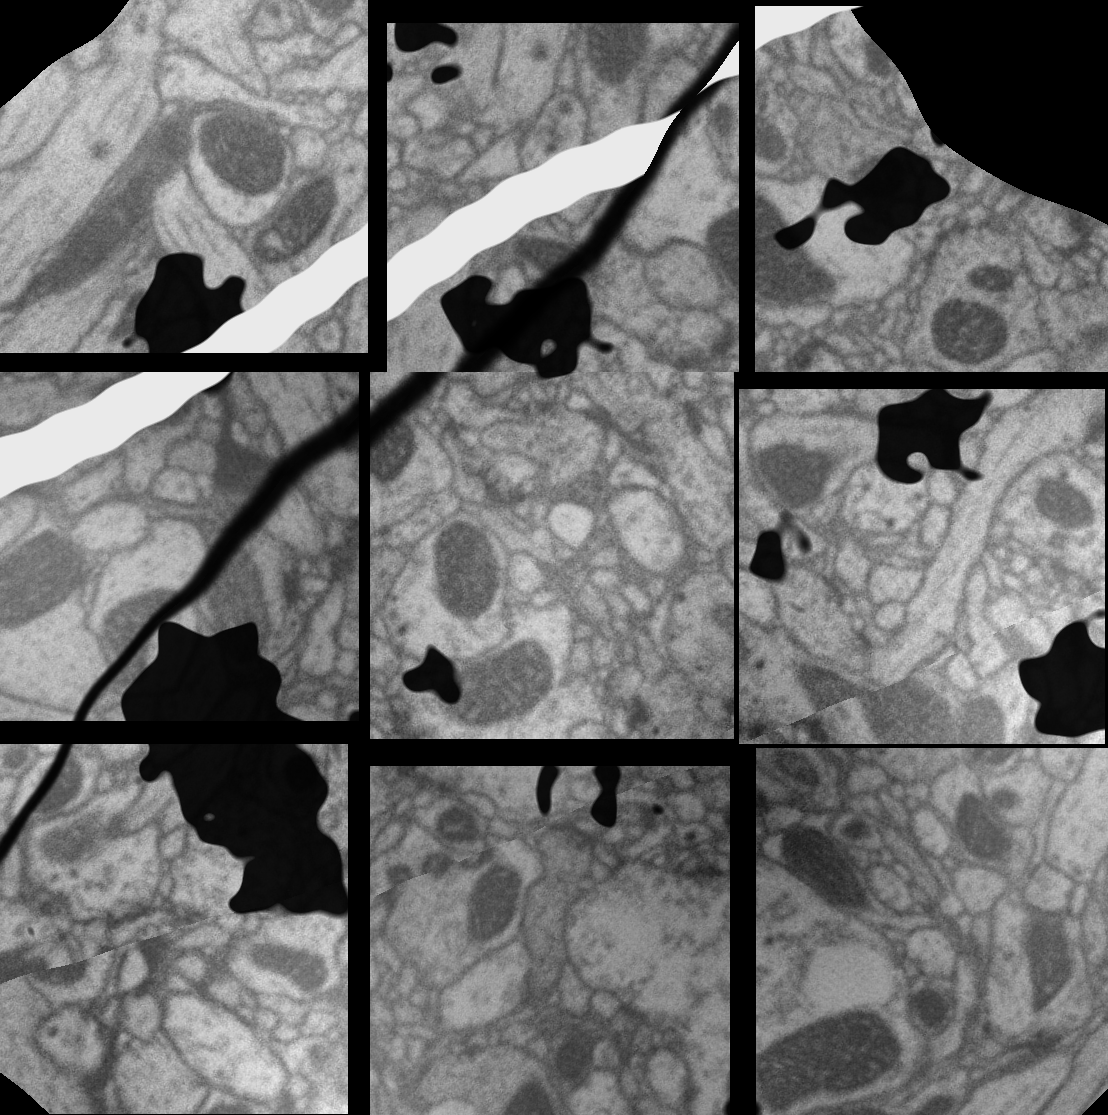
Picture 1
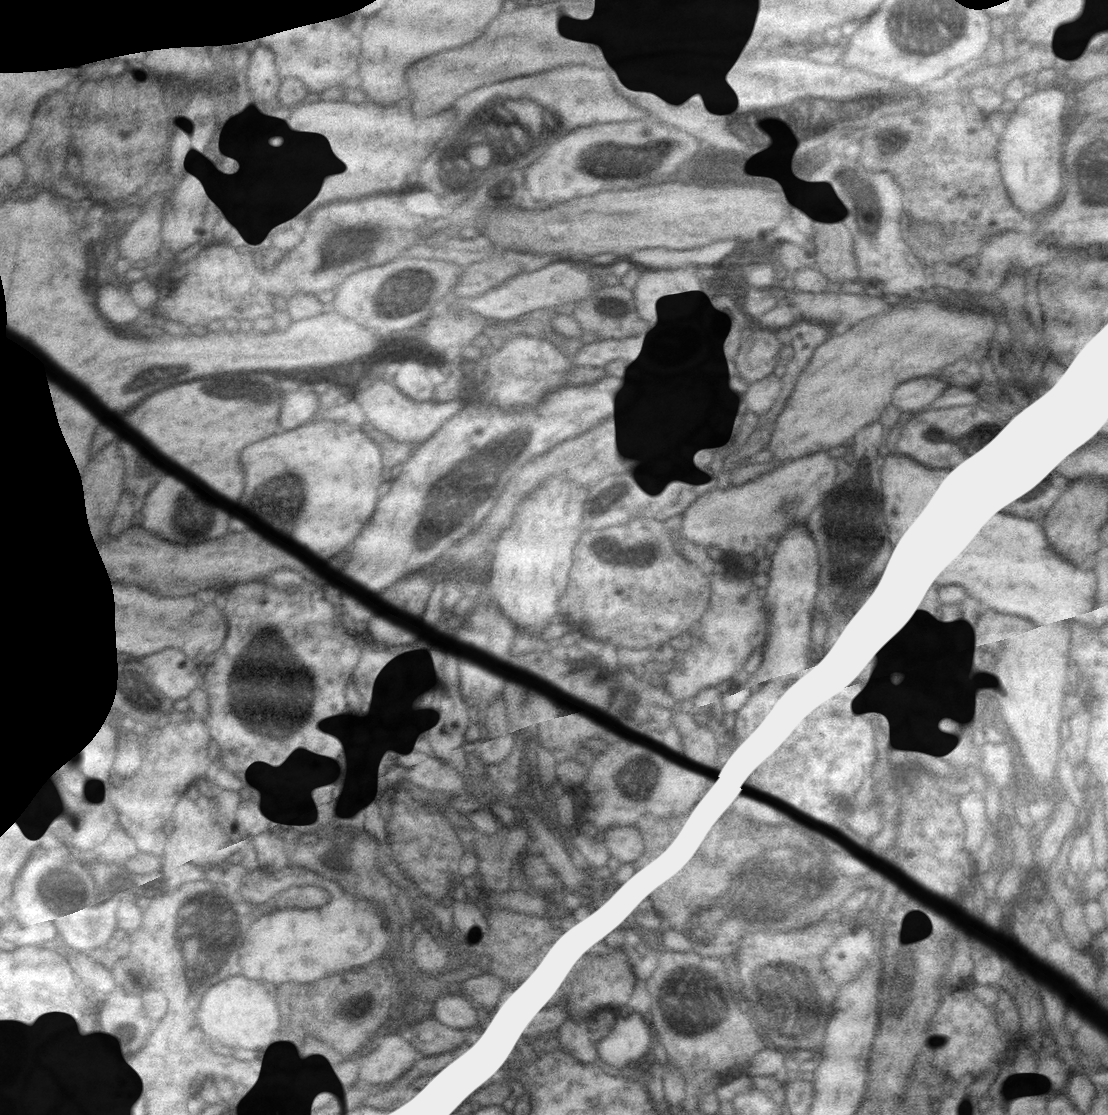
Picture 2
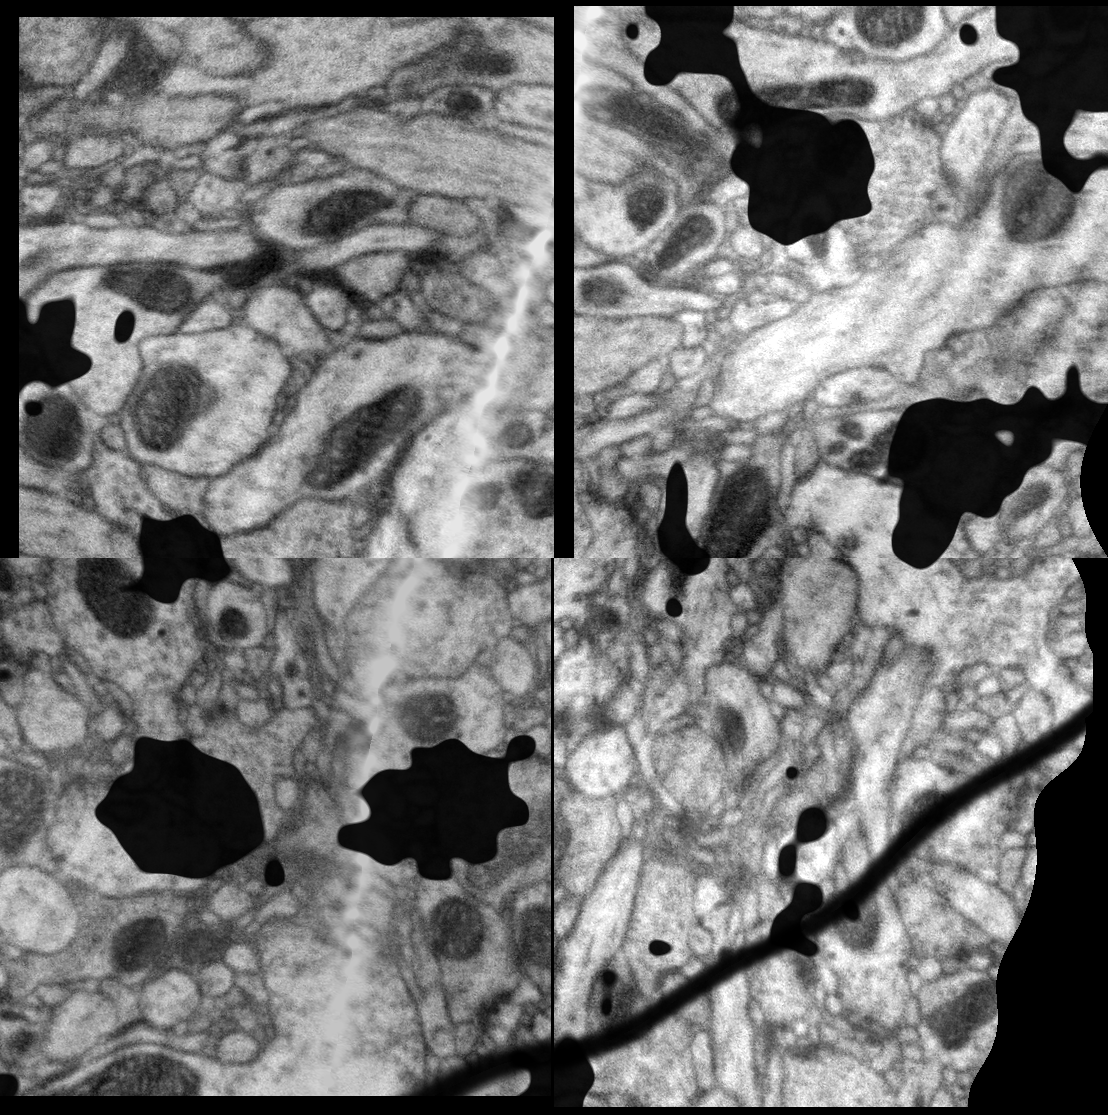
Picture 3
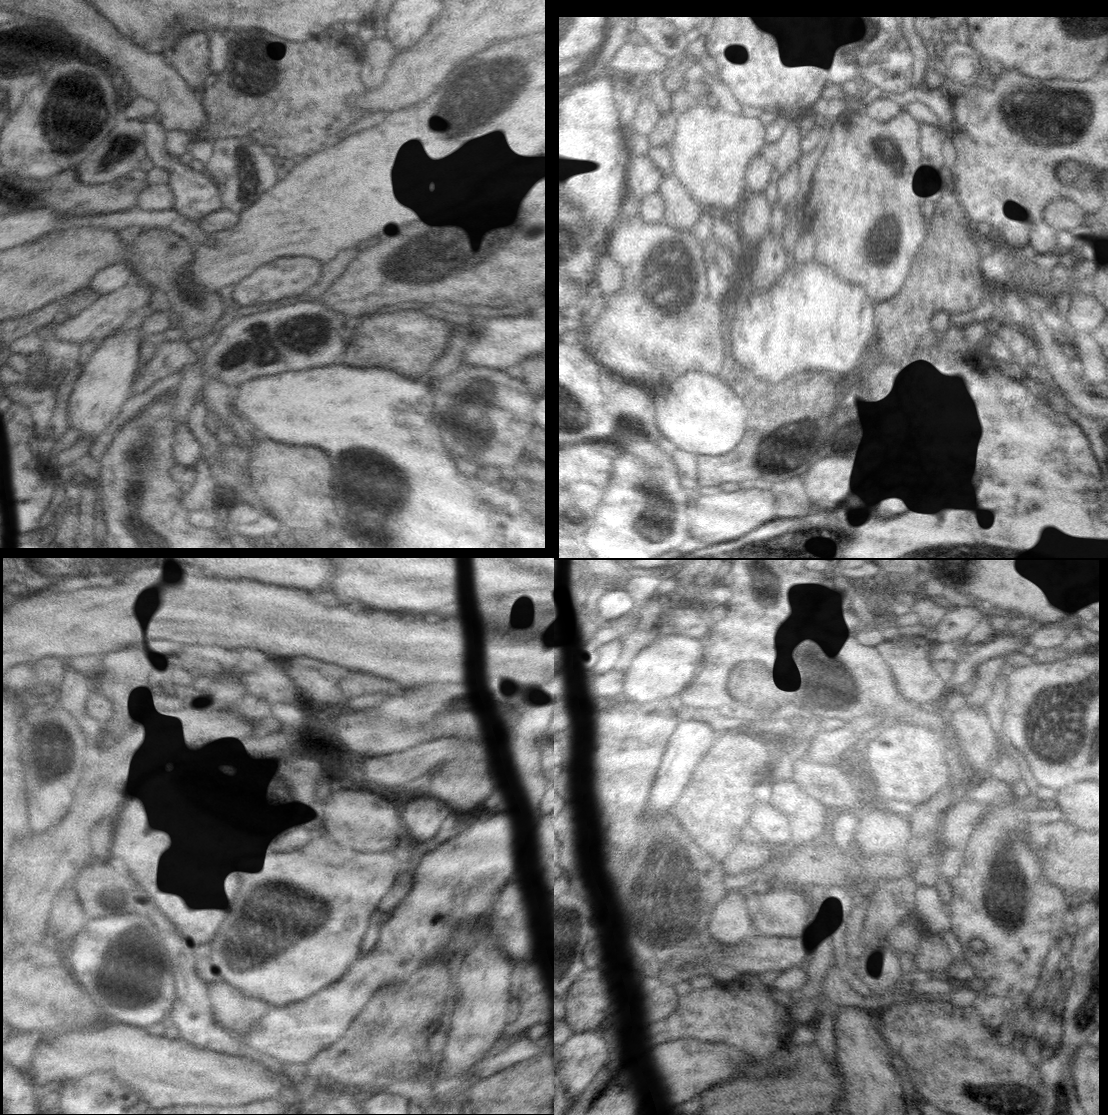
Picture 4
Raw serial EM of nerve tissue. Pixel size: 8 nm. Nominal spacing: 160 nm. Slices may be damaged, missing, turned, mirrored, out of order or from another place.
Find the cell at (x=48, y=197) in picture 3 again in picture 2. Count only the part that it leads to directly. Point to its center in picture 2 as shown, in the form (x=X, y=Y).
(x=116, y=305)

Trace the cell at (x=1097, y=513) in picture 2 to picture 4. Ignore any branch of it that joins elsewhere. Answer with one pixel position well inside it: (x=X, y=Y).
(x=398, y=340)

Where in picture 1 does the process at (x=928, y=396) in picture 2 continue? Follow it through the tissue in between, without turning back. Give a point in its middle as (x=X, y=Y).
(x=559, y=132)

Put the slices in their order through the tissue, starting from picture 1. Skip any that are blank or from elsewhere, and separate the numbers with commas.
1, 4, 3, 2

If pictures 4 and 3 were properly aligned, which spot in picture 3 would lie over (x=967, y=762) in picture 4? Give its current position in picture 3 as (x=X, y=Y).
(x=853, y=862)

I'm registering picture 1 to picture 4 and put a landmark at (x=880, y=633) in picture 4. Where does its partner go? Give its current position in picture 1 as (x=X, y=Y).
(x=762, y=397)

